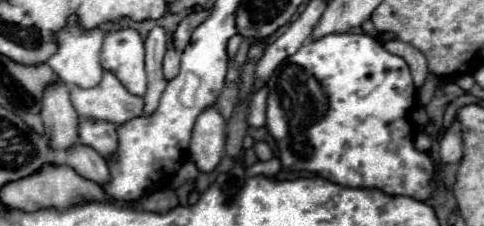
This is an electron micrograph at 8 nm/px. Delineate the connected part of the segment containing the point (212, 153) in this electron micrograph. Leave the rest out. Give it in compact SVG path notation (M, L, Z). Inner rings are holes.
M210 107L206 109L192 131L190 141L190 159L196 163L198 171L212 173L224 155L226 139L226 121L222 115Z

